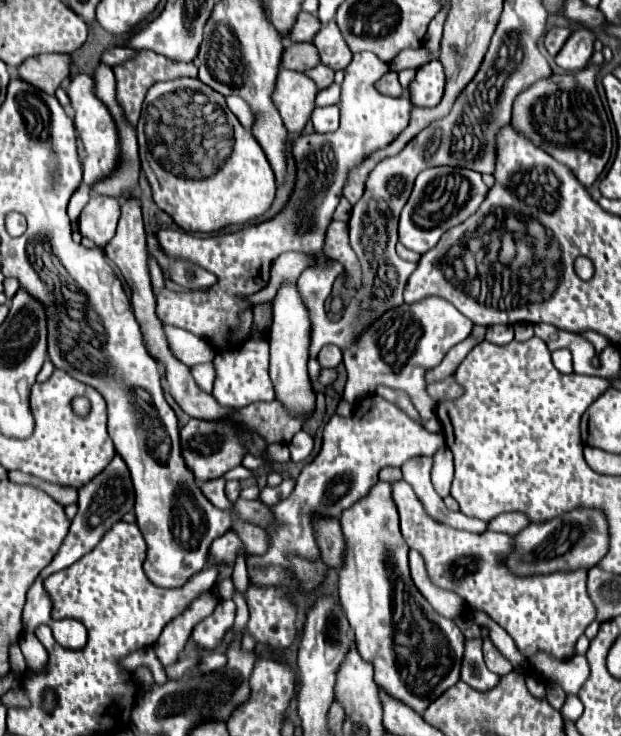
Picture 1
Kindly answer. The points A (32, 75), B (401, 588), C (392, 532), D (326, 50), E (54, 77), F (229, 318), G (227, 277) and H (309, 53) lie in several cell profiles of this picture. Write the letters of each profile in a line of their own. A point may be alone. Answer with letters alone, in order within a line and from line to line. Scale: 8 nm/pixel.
A E
B C
D
F G
H

